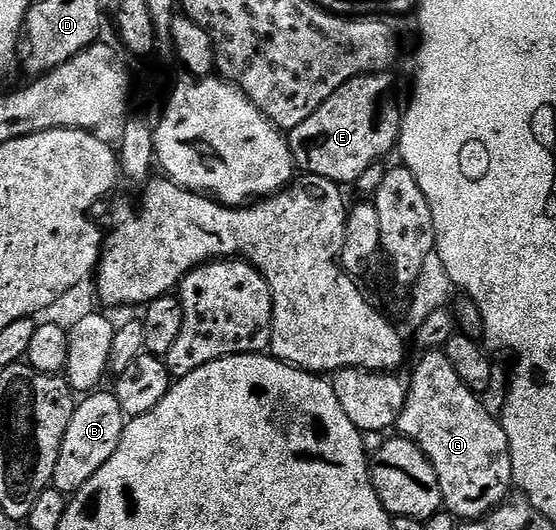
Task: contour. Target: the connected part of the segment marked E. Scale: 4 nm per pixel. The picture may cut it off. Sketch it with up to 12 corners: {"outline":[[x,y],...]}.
{"outline":[[393,72],[354,77],[289,130],[295,166],[346,187],[395,152]]}

